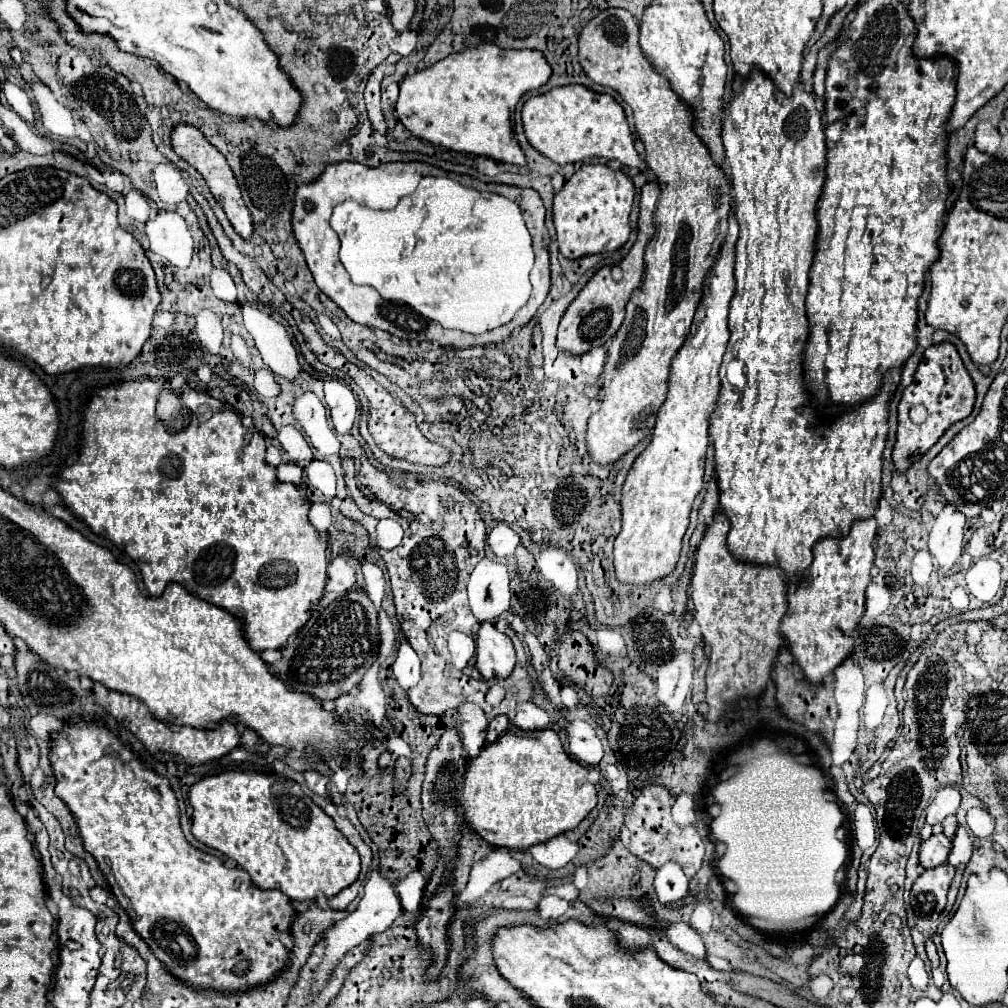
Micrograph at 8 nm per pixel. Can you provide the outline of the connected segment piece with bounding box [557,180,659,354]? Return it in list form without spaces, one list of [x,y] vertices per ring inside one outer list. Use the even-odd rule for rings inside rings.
[[[657,180],[647,182],[641,188],[641,196],[639,196],[639,218],[637,218],[637,240],[631,248],[631,252],[619,262],[619,268],[623,272],[621,280],[613,280],[611,276],[611,266],[601,268],[595,272],[595,276],[587,282],[587,286],[579,292],[577,300],[571,302],[571,306],[567,308],[567,314],[563,316],[563,322],[559,324],[559,334],[557,334],[557,346],[561,350],[569,350],[573,354],[585,354],[595,346],[603,346],[607,340],[611,340],[615,336],[615,332],[619,330],[619,326],[623,324],[625,318],[625,306],[631,300],[633,292],[639,290],[639,286],[643,286],[643,274],[645,274],[645,248],[649,244],[649,240],[653,238],[653,212],[655,212],[655,204],[659,198],[659,184]]]

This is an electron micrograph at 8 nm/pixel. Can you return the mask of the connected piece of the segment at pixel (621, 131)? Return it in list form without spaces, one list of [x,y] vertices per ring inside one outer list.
[[[581,84],[553,88],[545,94],[531,96],[521,108],[521,118],[529,144],[561,166],[567,162],[581,162],[589,156],[615,158],[623,166],[631,168],[639,168],[643,164],[633,146],[623,108],[611,96],[597,94]]]

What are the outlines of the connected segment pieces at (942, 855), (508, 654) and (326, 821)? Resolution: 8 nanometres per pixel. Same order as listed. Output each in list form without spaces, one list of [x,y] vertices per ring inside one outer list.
[[[943,832],[941,834],[933,834],[929,840],[925,840],[921,844],[919,862],[925,868],[935,868],[935,866],[947,862],[949,852],[951,852],[951,840]]]
[[[489,622],[481,624],[481,628],[477,632],[477,670],[481,672],[481,676],[485,680],[491,680],[491,678],[501,680],[501,678],[509,678],[513,668],[515,668],[515,648],[513,648],[513,642],[509,640],[509,636],[499,632]]]
[[[229,770],[215,776],[201,778],[189,788],[189,804],[193,808],[191,832],[193,836],[227,858],[235,860],[249,872],[255,886],[265,890],[279,890],[291,900],[315,900],[319,892],[327,898],[351,886],[359,876],[359,854],[337,830],[331,816],[327,816],[293,780],[267,776],[251,770]]]

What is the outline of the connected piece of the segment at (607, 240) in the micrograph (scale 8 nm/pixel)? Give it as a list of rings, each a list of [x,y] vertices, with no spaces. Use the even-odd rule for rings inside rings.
[[[605,164],[581,166],[555,194],[553,222],[557,230],[559,250],[565,258],[577,260],[589,254],[613,252],[621,248],[629,234],[629,212],[635,200],[633,180],[621,170],[611,170]]]

